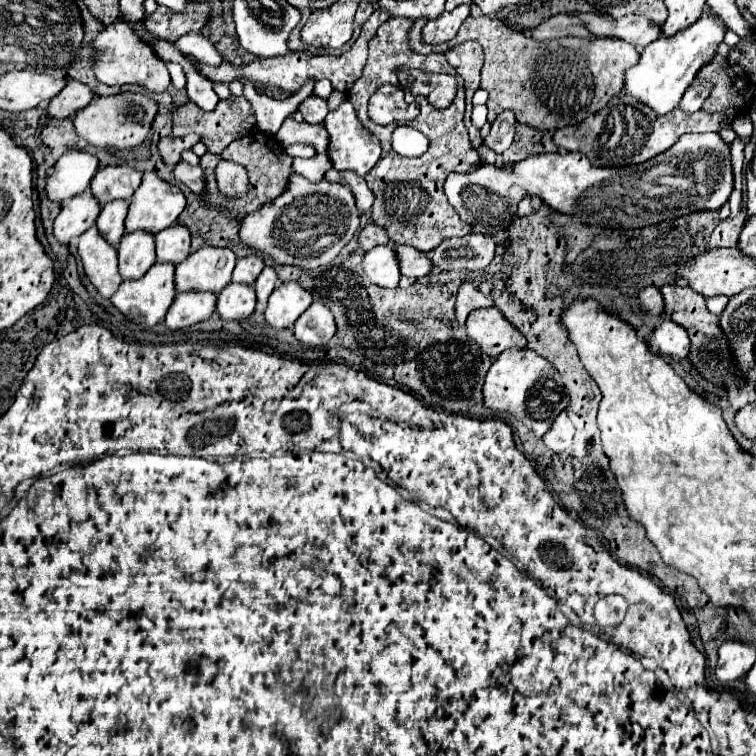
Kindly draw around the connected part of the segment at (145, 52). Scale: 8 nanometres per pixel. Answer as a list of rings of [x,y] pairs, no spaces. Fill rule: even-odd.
[[[124,23],[120,25],[106,25],[100,35],[92,41],[92,47],[96,49],[96,77],[100,83],[106,85],[124,85],[124,83],[134,83],[142,85],[150,93],[162,93],[170,85],[170,75],[166,69],[166,63],[156,57],[156,51],[140,41]]]

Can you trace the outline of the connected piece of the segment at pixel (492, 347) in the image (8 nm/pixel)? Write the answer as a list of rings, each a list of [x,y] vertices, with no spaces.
[[[476,309],[468,315],[466,331],[476,345],[480,345],[482,353],[488,357],[498,357],[504,349],[524,349],[524,335],[506,321],[506,317],[496,309]]]

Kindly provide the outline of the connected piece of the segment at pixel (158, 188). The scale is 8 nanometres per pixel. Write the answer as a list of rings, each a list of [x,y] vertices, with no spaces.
[[[144,173],[140,187],[132,195],[126,231],[158,233],[176,223],[186,199],[180,189],[162,181],[156,173]]]

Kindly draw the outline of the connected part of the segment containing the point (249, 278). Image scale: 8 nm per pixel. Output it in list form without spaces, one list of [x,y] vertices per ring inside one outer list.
[[[248,255],[238,259],[234,273],[232,273],[232,281],[234,283],[244,283],[244,285],[254,285],[256,277],[262,273],[264,269],[264,261],[258,255]]]

